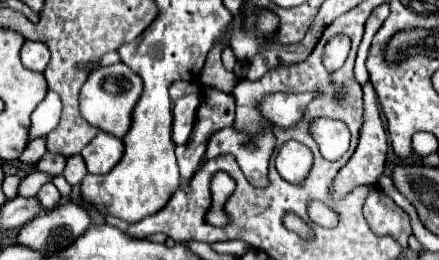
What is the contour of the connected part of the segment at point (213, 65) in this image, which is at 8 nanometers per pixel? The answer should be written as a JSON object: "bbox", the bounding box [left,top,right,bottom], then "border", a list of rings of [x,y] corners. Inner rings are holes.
{"bbox":[201,44,237,94],"border":[[[217,44],[217,48],[213,48],[213,52],[209,52],[207,56],[207,62],[205,62],[205,68],[201,70],[201,82],[203,84],[209,84],[211,88],[215,90],[221,90],[225,94],[231,94],[235,84],[237,84],[237,78],[233,72],[227,72],[223,68],[223,62],[221,62],[221,44]]]}

